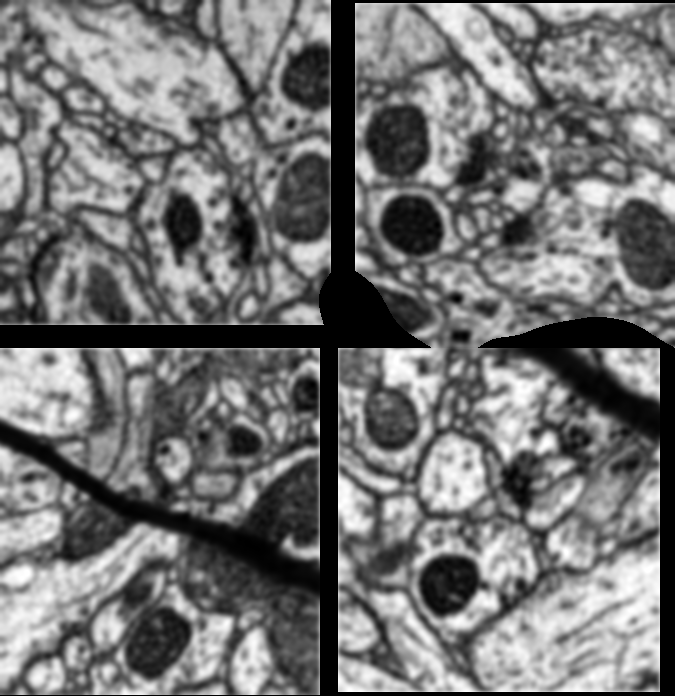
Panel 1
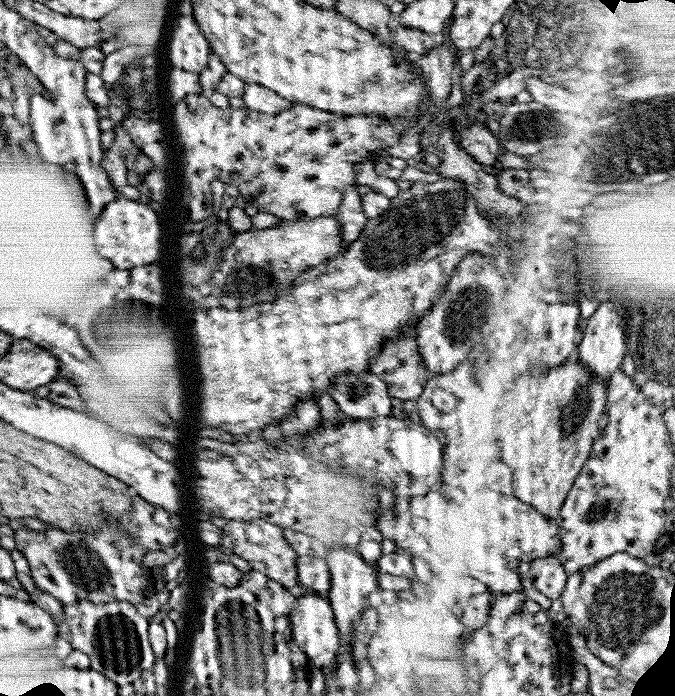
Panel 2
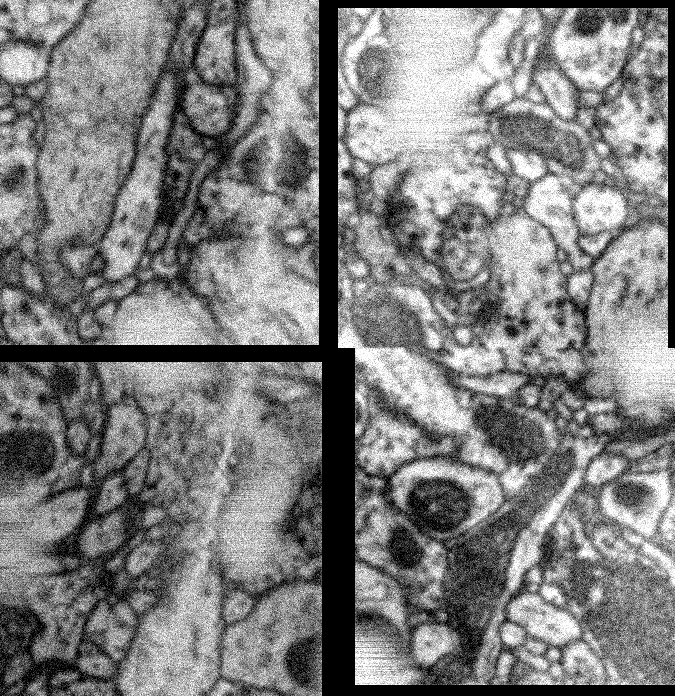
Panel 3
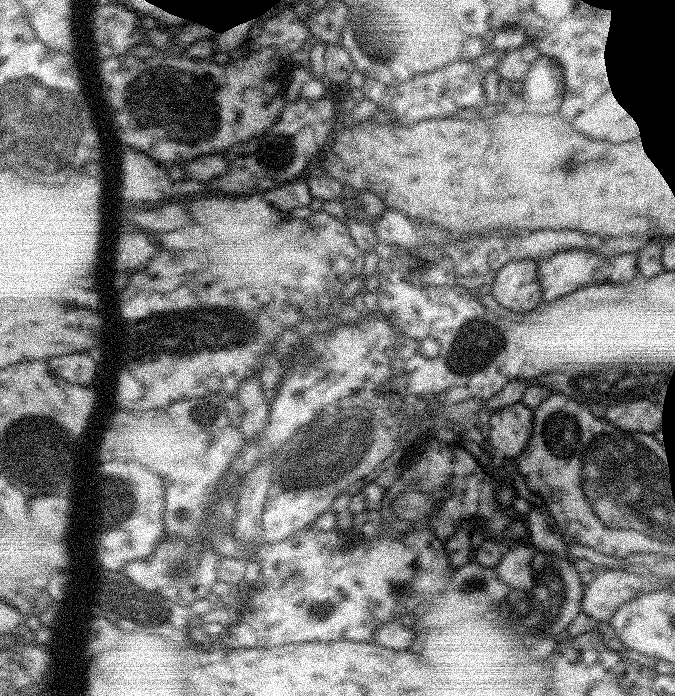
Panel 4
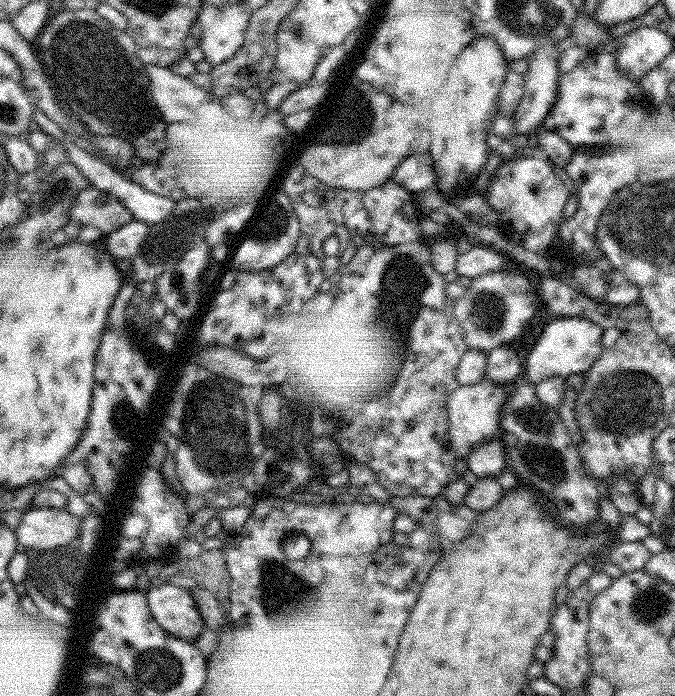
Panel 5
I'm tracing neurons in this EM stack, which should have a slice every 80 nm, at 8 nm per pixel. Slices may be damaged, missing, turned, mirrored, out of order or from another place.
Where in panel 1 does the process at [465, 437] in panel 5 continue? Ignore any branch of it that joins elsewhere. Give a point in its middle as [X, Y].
[646, 136]

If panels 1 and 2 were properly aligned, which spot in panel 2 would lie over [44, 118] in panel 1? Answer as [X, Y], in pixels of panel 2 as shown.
[358, 581]

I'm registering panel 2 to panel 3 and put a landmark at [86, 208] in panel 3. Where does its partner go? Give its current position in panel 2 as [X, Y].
[113, 504]

